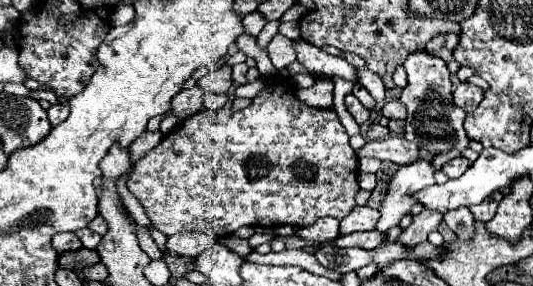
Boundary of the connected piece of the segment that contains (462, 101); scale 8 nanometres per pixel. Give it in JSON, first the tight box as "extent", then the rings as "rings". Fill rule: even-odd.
{"extent":[452,82,484,112],"rings":[[[462,82],[452,96],[454,96],[454,104],[458,104],[464,112],[474,112],[482,100],[482,94],[484,94],[482,88]]]}

